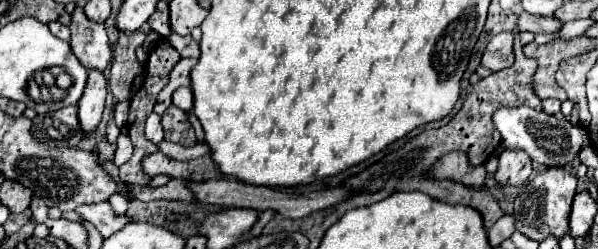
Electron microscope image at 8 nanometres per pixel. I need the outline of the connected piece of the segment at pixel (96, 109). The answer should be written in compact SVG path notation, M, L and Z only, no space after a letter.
M90 70L88 74L88 84L86 90L78 102L78 118L80 118L80 126L86 134L90 134L102 116L104 110L104 98L108 92L108 80L104 76L104 72L100 70Z

